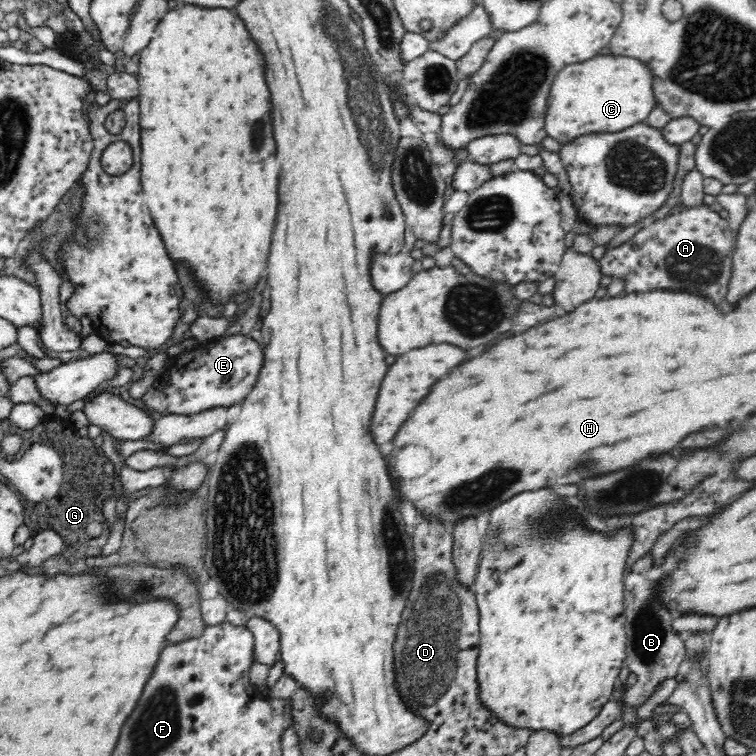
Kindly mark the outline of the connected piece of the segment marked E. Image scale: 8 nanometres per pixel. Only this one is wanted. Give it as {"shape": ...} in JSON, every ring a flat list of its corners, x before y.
{"shape":[[224,335,213,343,204,344,202,347,183,351,173,356,166,362,166,370,158,379,157,385,152,385,141,397,142,402,149,410,165,414,191,415,198,414,212,408,230,408,234,404,242,402,253,389,257,381,258,373,262,368,264,356,262,349,249,335]]}

